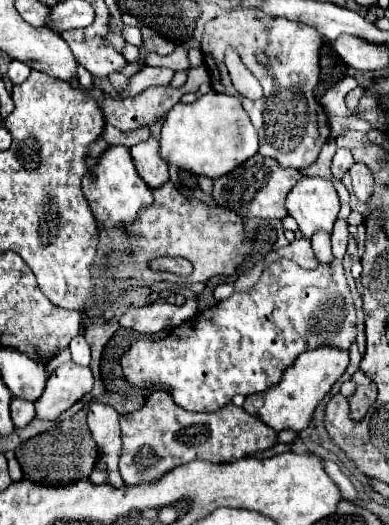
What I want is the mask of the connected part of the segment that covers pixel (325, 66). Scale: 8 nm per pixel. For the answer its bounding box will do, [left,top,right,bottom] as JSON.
[318,42,346,96]

